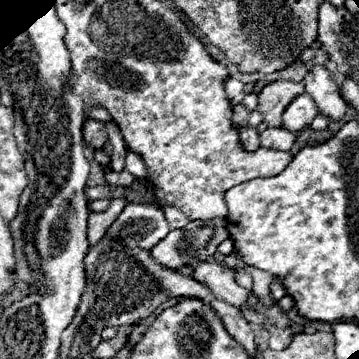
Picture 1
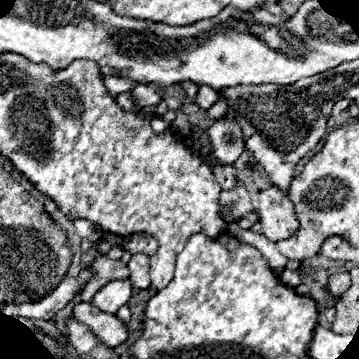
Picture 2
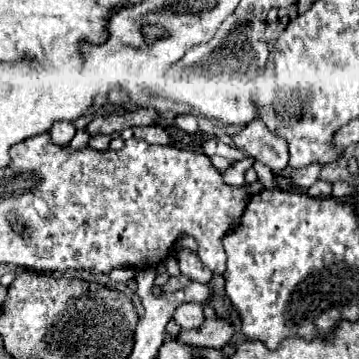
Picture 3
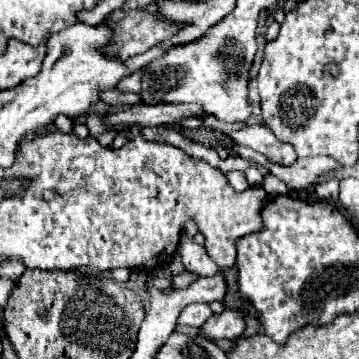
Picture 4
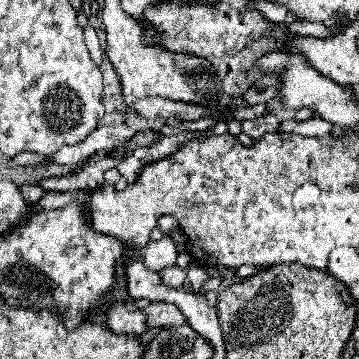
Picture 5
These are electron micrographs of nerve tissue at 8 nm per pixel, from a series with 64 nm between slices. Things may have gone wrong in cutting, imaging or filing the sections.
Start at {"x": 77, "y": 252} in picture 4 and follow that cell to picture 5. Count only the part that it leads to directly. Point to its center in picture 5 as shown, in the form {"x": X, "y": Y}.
{"x": 289, "y": 199}

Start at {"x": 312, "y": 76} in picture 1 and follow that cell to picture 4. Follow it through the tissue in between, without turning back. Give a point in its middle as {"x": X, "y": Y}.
{"x": 230, "y": 324}

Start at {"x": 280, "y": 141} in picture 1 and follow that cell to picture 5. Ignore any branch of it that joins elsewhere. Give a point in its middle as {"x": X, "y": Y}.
{"x": 161, "y": 254}

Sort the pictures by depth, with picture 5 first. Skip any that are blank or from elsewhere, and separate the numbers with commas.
5, 4, 3, 2, 1

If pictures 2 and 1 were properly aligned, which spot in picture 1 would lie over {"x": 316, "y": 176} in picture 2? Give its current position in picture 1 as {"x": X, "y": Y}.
{"x": 174, "y": 317}

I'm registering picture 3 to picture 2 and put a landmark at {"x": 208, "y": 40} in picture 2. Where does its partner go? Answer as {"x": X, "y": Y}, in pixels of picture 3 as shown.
{"x": 124, "y": 52}

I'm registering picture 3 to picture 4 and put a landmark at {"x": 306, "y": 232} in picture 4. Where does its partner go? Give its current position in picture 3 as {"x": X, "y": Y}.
{"x": 299, "y": 232}

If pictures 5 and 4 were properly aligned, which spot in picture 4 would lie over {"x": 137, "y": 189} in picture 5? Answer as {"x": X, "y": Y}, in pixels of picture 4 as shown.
{"x": 221, "y": 189}

